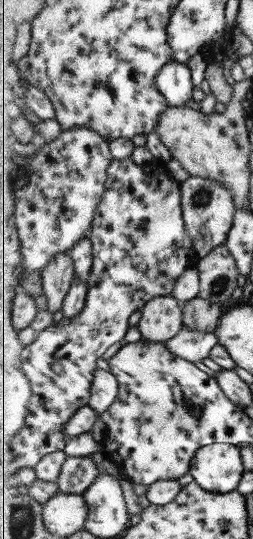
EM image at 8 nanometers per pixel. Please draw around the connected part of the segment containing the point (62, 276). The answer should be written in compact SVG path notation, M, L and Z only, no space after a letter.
M61 252L53 258L47 268L41 270L41 276L44 294L48 299L48 311L55 313L63 310L65 298L77 278L76 262L70 252Z

